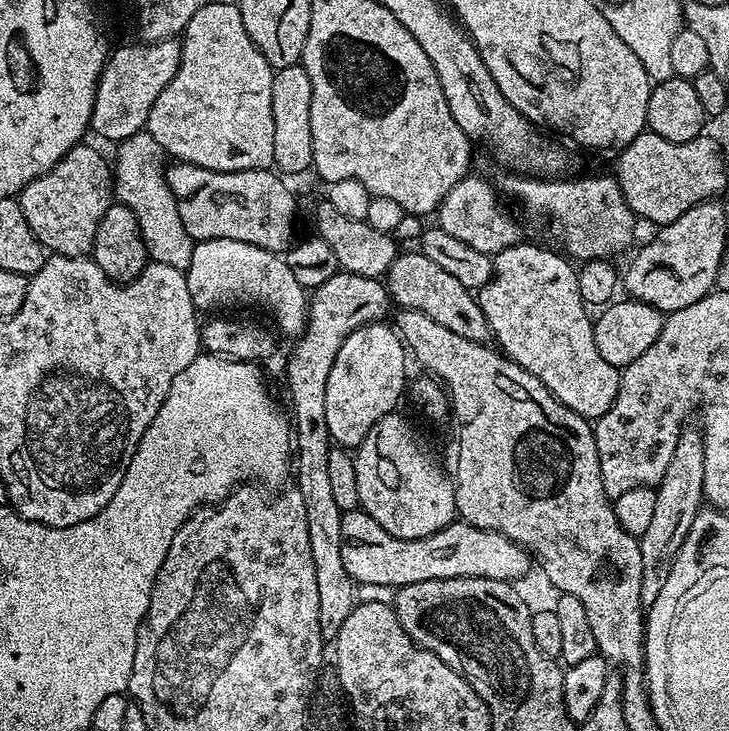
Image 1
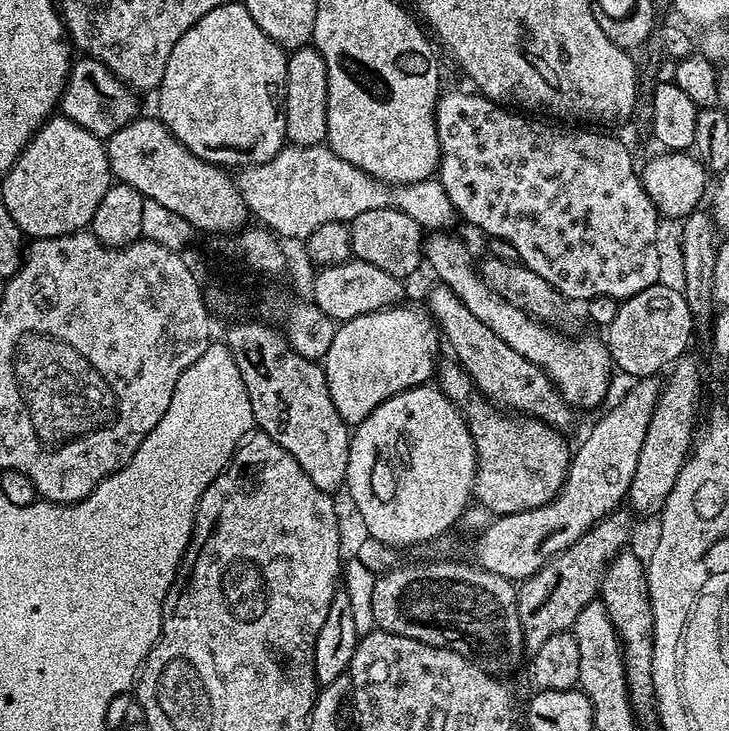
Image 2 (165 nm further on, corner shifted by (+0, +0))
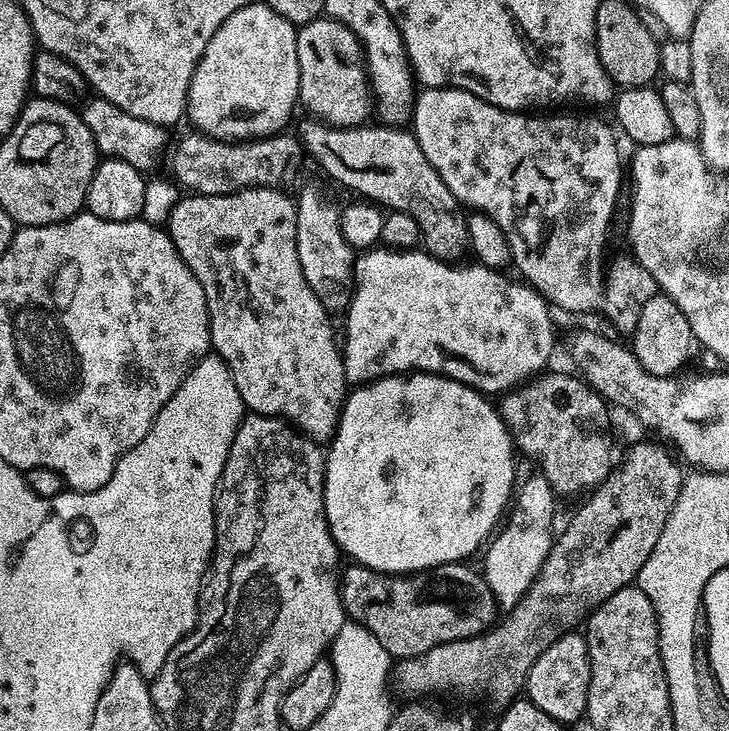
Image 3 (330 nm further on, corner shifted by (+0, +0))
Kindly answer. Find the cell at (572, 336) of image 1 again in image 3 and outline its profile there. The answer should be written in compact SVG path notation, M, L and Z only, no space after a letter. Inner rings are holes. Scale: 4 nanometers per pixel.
M315 118L305 119L305 124L298 131L298 139L303 151L312 155L312 160L332 180L337 180L344 188L349 188L352 194L367 198L385 209L393 212L405 212L418 222L420 239L423 247L431 256L441 258L460 258L468 247L468 218L465 209L450 194L450 186L438 178L438 170L430 166L426 154L422 154L422 146L418 146L416 136L410 130L400 126L389 126L383 122L369 123L367 126L354 128L334 128Z

